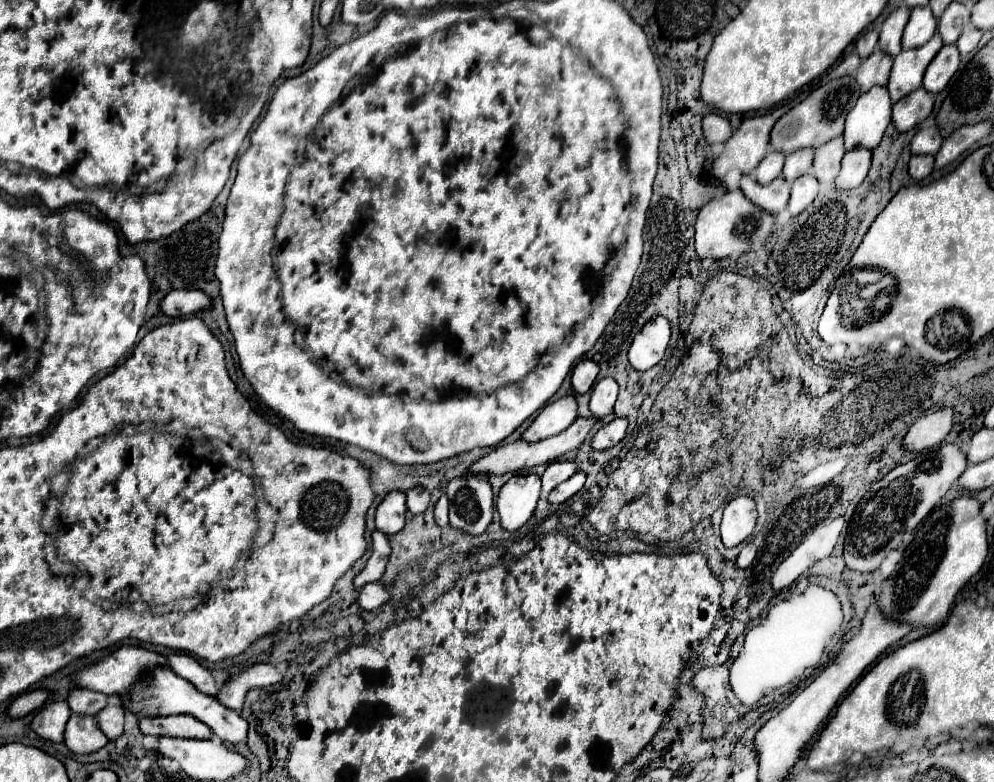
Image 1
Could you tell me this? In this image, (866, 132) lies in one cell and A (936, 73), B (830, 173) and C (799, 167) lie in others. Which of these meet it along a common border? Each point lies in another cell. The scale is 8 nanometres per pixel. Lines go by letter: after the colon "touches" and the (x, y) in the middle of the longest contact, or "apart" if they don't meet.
A: apart
B: touches (843, 144)
C: apart

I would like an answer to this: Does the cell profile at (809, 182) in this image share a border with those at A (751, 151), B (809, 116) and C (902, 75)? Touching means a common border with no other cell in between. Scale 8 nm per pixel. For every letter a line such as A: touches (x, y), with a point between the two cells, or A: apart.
A: apart
B: apart
C: apart

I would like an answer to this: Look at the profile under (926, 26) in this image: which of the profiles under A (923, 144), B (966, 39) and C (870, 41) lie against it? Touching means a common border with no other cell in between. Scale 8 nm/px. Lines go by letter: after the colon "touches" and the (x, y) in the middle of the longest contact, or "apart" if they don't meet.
A: apart
B: apart
C: apart

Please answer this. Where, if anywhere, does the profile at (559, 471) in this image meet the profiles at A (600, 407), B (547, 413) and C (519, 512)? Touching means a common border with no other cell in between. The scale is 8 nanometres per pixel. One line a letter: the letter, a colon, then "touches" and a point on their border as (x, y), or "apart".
A: apart
B: apart
C: touches (540, 487)

